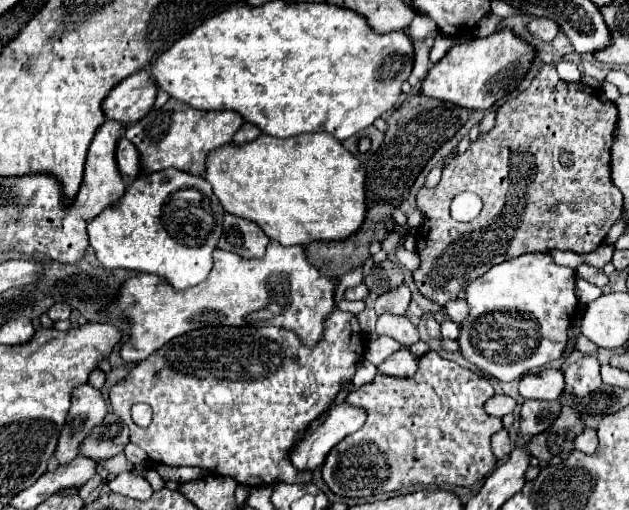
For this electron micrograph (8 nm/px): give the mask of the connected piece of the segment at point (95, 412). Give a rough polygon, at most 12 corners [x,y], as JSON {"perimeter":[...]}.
{"perimeter":[[90,384],[76,386],[56,458],[78,456],[84,432],[108,412],[104,396]]}

